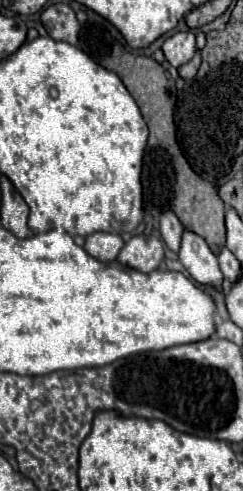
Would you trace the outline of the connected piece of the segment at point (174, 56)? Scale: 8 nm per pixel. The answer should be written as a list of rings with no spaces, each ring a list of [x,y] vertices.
[[[177,32],[177,34],[169,36],[163,42],[163,54],[165,54],[165,60],[175,68],[187,64],[195,54],[193,32]]]

